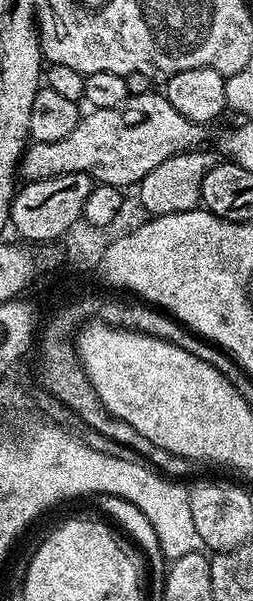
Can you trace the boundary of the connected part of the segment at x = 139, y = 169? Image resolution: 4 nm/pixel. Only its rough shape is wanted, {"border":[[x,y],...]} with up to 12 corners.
{"border":[[162,91],[97,108],[24,151],[24,181],[120,190],[198,149],[208,125]]}

